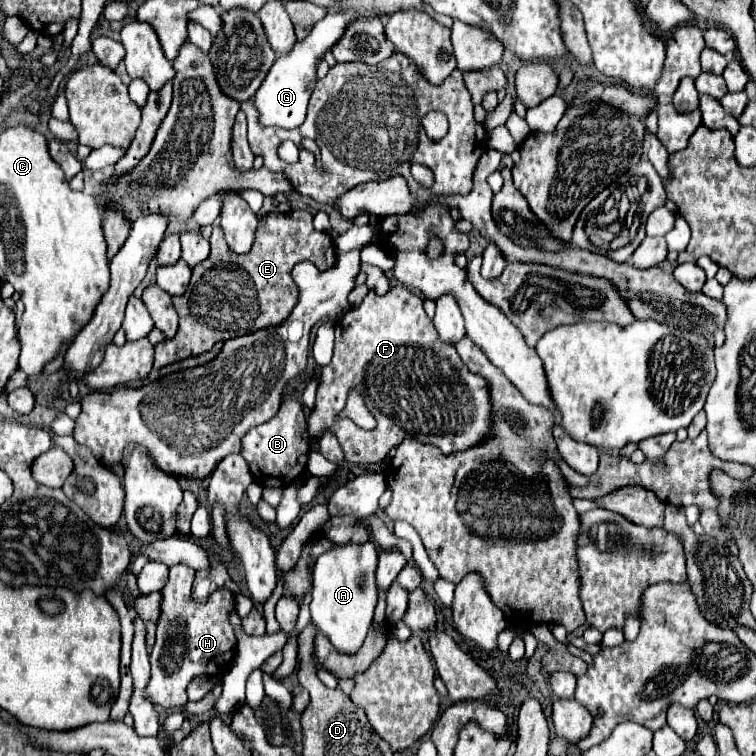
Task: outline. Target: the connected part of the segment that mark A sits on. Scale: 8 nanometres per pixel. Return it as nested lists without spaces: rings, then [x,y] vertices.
[[[373,541],[363,545],[347,543],[335,545],[331,551],[319,555],[313,567],[313,593],[311,593],[311,619],[313,625],[327,635],[333,647],[345,655],[359,651],[373,623],[373,611],[377,605],[375,585],[377,549]]]

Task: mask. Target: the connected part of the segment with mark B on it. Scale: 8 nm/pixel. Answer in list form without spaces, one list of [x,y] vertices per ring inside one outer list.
[[[285,399],[273,419],[255,429],[249,429],[247,437],[243,439],[241,455],[249,463],[255,481],[265,487],[285,487],[289,481],[303,475],[309,457],[309,431],[303,405],[299,401]]]

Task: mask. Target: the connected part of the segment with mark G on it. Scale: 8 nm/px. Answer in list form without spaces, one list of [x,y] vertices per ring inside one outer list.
[[[329,13],[325,15],[309,33],[309,37],[303,43],[297,43],[293,47],[291,53],[279,57],[273,67],[269,69],[265,81],[261,83],[259,91],[255,93],[255,107],[259,109],[259,121],[261,125],[277,125],[283,129],[295,129],[305,121],[305,113],[307,113],[307,101],[309,95],[315,87],[315,69],[319,59],[323,57],[323,53],[327,49],[331,49],[337,39],[341,39],[345,27],[359,19],[359,15],[355,13]]]

